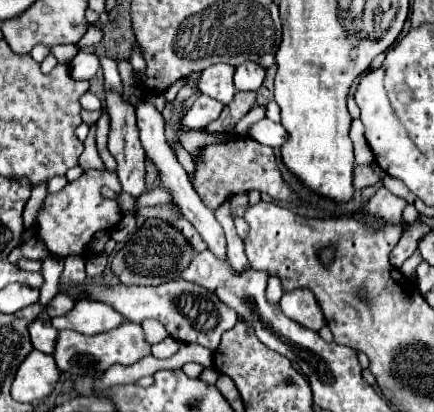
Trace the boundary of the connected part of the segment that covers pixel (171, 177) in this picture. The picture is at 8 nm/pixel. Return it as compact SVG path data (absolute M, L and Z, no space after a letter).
M142 101L136 109L136 117L138 117L138 129L140 129L140 143L146 151L146 157L156 165L158 169L158 175L160 175L160 187L164 187L170 197L172 197L172 203L180 207L182 215L198 229L198 233L202 235L202 239L208 243L208 249L214 253L214 257L224 257L226 259L226 239L224 239L224 231L220 229L220 223L216 221L214 217L214 211L210 211L202 199L198 197L198 193L194 191L190 179L188 179L188 173L184 171L184 167L180 165L176 153L170 149L170 145L166 143L166 137L164 137L164 119L162 115L154 109L152 103L148 101Z

